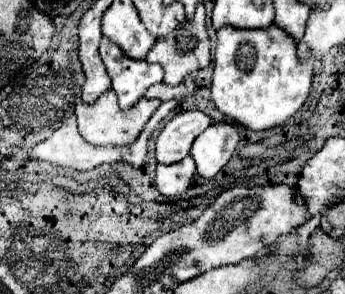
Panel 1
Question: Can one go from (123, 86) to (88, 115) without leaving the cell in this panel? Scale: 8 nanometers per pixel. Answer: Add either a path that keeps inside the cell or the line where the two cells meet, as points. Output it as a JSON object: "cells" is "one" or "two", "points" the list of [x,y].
{"cells":"two","points":[[112,89],[117,94],[117,101],[122,110],[129,110],[130,108],[132,108],[132,106],[135,106],[144,97]]}

